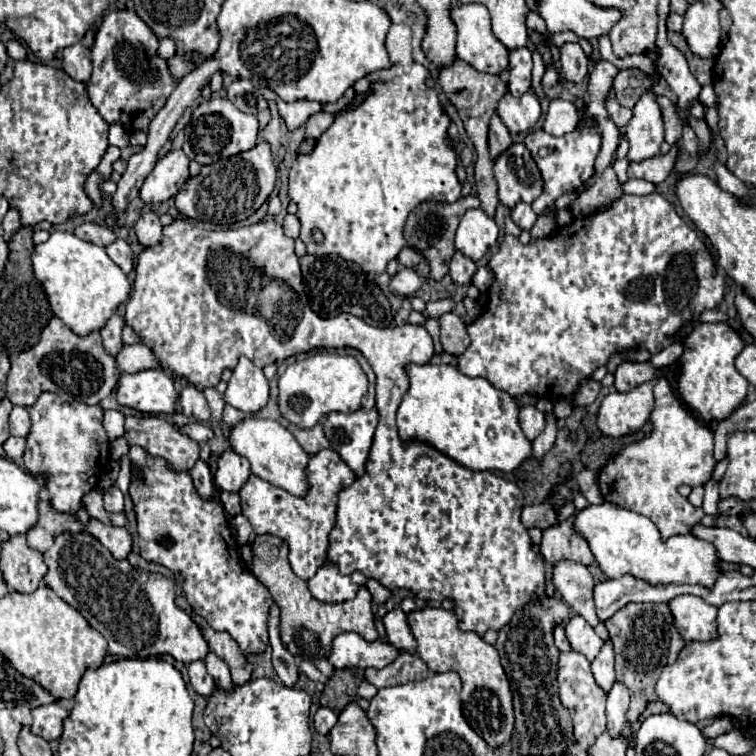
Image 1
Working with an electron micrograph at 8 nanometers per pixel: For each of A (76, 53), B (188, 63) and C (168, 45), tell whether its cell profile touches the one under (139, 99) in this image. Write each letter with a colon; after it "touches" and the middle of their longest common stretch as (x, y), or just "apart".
A: touches (91, 65)
B: touches (171, 71)
C: touches (157, 51)

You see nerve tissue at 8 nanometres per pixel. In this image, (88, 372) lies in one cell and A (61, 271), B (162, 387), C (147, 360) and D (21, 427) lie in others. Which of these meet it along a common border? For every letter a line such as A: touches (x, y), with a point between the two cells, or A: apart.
A: touches (71, 328)
B: touches (117, 382)
C: touches (117, 364)
D: touches (20, 406)

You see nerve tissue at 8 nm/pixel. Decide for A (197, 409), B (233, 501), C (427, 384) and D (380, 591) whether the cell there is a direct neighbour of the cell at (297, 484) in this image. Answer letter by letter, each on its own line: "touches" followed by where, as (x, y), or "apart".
A: apart
B: apart
C: apart
D: apart

